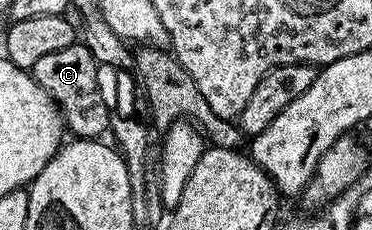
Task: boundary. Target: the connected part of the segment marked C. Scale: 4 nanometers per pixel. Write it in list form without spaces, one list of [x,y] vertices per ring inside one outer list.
[[[75,43],[72,47],[64,47],[64,51],[52,51],[52,55],[43,55],[34,65],[32,76],[44,91],[54,100],[61,113],[67,130],[70,129],[75,138],[98,139],[111,128],[112,109],[102,98],[98,90],[98,72],[100,66],[93,55],[82,43]]]

